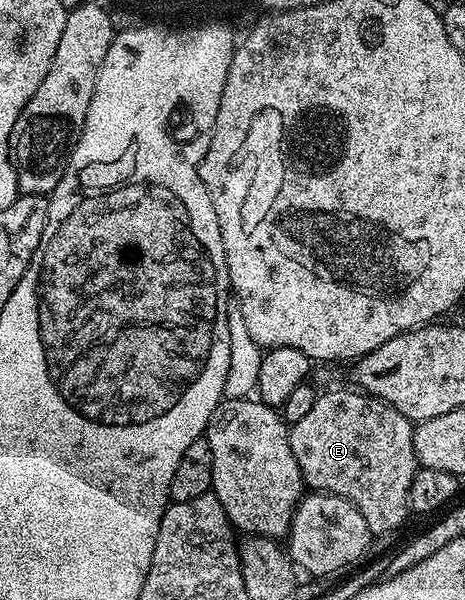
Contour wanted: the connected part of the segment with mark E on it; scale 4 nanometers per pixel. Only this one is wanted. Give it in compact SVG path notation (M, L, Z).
M350 390L351 392L323 392L317 398L317 402L313 402L313 406L305 413L305 418L301 418L301 422L290 425L289 428L289 446L293 450L293 458L297 458L297 466L303 475L303 483L308 489L316 492L330 492L333 496L345 498L352 504L361 514L361 518L365 518L367 529L371 531L372 537L381 534L398 533L398 528L406 522L409 517L409 488L413 486L413 478L415 473L419 471L421 465L415 456L413 448L413 434L415 429L412 421L407 420L393 406L389 406L385 401L379 400L375 396L366 395L358 390Z

